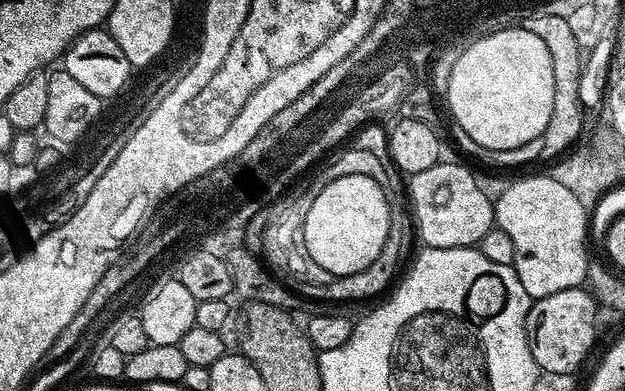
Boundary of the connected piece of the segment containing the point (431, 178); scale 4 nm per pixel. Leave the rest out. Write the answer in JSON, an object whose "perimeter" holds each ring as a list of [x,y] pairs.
{"perimeter":[[[460,161],[452,162],[436,162],[431,168],[427,168],[424,172],[412,175],[407,182],[407,198],[411,203],[411,217],[415,223],[415,234],[418,239],[425,241],[424,245],[428,248],[459,248],[460,246],[476,247],[483,240],[483,236],[487,236],[489,230],[495,226],[495,202],[494,199],[483,195],[481,189],[475,184],[475,173],[472,169],[468,170],[465,166],[460,166]]]}

